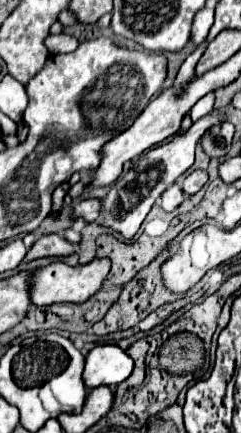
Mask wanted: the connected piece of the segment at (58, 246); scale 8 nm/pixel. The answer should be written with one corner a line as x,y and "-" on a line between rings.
45,234
31,246
25,260
31,262
37,258
47,258
47,256
59,258
59,256
69,256
73,252
75,252
75,246
71,242
67,242
65,238
59,238
57,234

